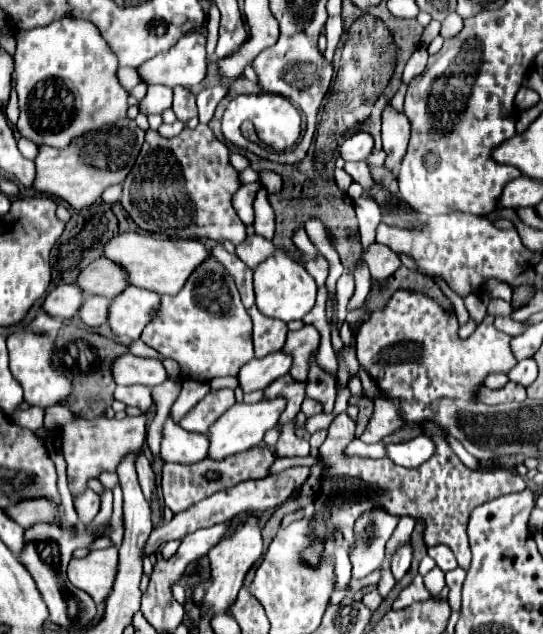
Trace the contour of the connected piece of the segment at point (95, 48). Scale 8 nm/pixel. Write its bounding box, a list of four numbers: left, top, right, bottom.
[16,19,128,149]

